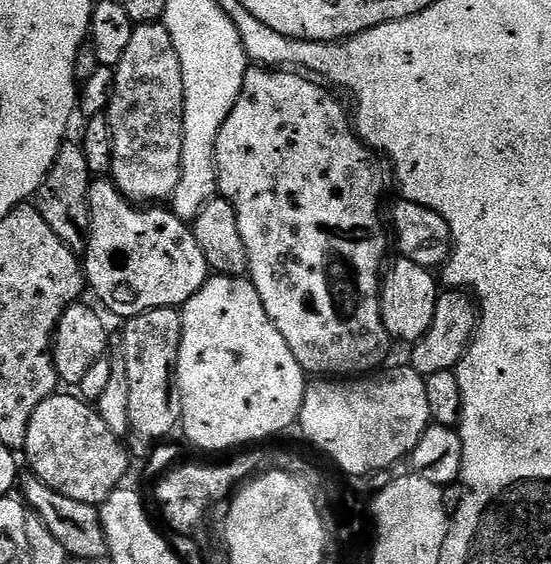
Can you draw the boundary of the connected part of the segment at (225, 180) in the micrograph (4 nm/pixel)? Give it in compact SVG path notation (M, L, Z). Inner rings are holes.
M254 65L247 70L240 97L232 113L228 113L228 121L224 121L216 137L214 160L218 170L218 191L221 198L226 199L236 209L240 237L244 237L244 249L248 249L250 262L248 278L253 283L256 293L260 293L260 301L264 301L264 309L272 325L280 329L280 337L288 341L288 349L292 349L303 371L314 377L362 377L367 373L377 372L383 366L381 363L385 361L386 354L392 346L390 334L384 329L382 320L380 282L384 264L387 262L386 239L388 243L388 227L384 222L382 198L386 195L386 186L389 183L391 186L392 175L383 156L379 155L373 147L367 147L358 138L357 130L352 126L351 116L350 119L346 116L345 109L325 91L327 88L321 82L313 78L305 79L305 77L310 78L294 69L271 69L265 65Z

